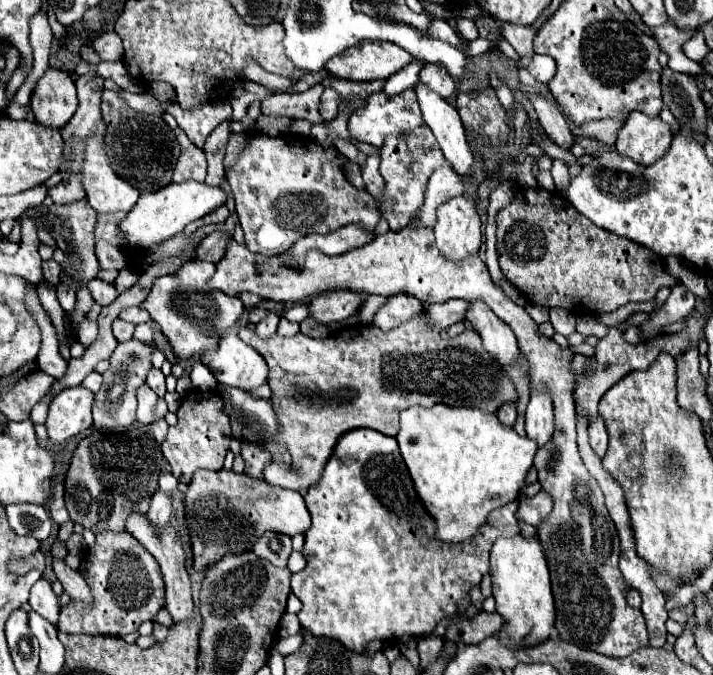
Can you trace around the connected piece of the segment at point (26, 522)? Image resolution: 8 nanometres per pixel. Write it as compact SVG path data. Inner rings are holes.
M19 502L5 506L9 526L21 536L33 536L37 540L45 540L51 532L51 518L43 506L31 502Z

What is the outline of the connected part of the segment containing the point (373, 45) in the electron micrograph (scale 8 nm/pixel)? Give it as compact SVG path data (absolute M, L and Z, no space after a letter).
M365 42L365 46L357 46L357 50L347 50L341 58L333 58L325 70L329 70L337 78L355 80L355 82L371 82L371 80L387 80L397 70L403 70L411 64L411 54L391 42Z

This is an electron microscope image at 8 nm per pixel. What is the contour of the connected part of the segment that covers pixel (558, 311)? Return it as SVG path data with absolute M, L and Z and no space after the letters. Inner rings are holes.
M553 308L551 310L551 324L555 332L573 332L575 330L575 314L563 308Z

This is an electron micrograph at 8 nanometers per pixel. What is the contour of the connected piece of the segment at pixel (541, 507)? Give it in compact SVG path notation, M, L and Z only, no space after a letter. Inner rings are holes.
M541 490L537 496L519 502L517 518L525 520L527 524L531 524L531 526L537 528L549 516L551 510L553 510L553 498L547 492Z

